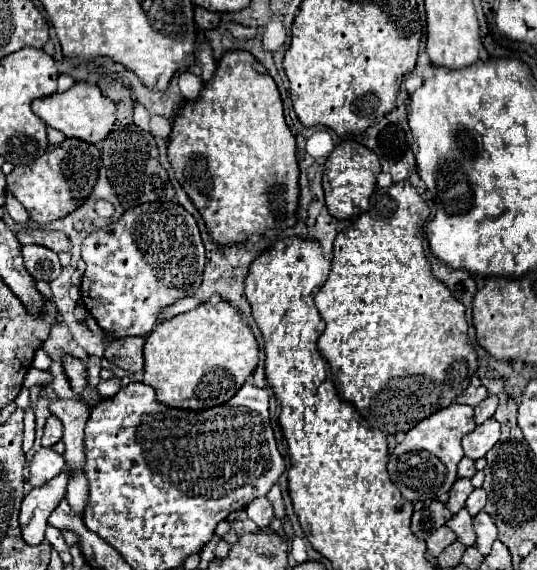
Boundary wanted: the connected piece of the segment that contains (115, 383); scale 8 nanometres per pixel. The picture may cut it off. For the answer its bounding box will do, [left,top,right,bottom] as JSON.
[98,376,122,398]

